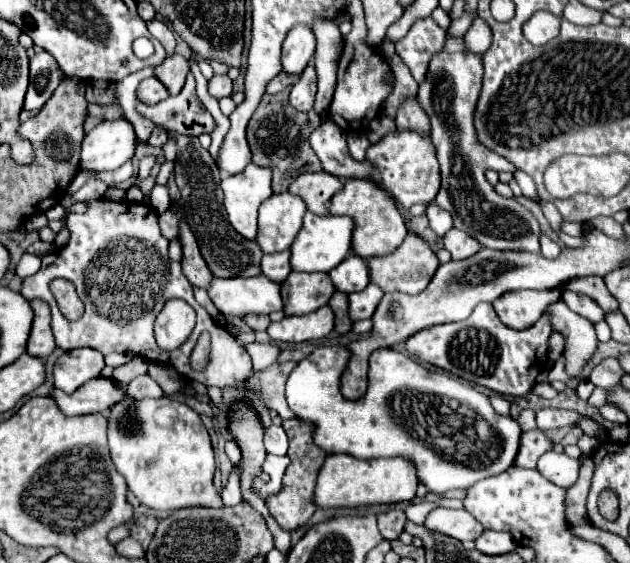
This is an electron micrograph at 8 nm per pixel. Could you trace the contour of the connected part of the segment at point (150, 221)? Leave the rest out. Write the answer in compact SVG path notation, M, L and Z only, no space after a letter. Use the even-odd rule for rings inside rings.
M95 199L85 213L69 213L67 225L71 231L71 241L65 247L47 253L43 257L41 269L35 275L25 277L19 291L29 301L41 297L49 305L53 317L51 329L57 347L63 351L91 347L103 355L141 353L145 359L171 365L187 381L199 381L207 387L237 387L249 379L252 370L249 353L229 331L217 327L209 313L195 301L193 287L181 273L179 263L173 263L167 257L169 241L161 235L157 213L153 213L149 205ZM55 277L63 277L75 283L79 299L85 303L83 319L71 323L61 315L53 295L49 293L49 281ZM167 297L185 299L197 311L197 333L211 333L211 361L201 373L193 371L189 365L189 355L197 343L197 335L191 335L187 343L171 353L161 351L155 343L153 319L161 311L161 305L167 301Z

